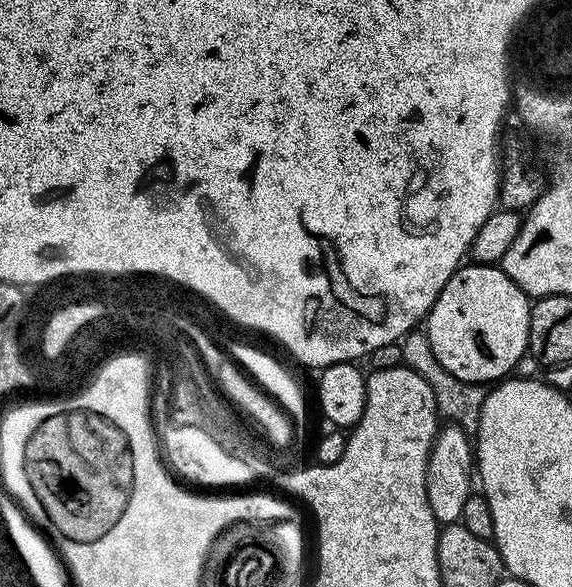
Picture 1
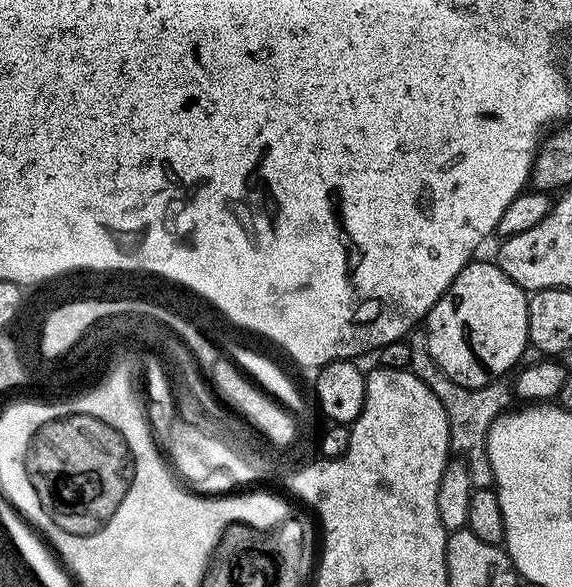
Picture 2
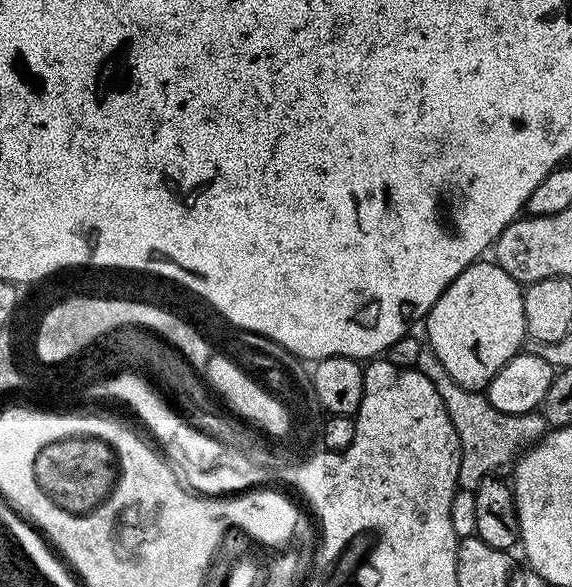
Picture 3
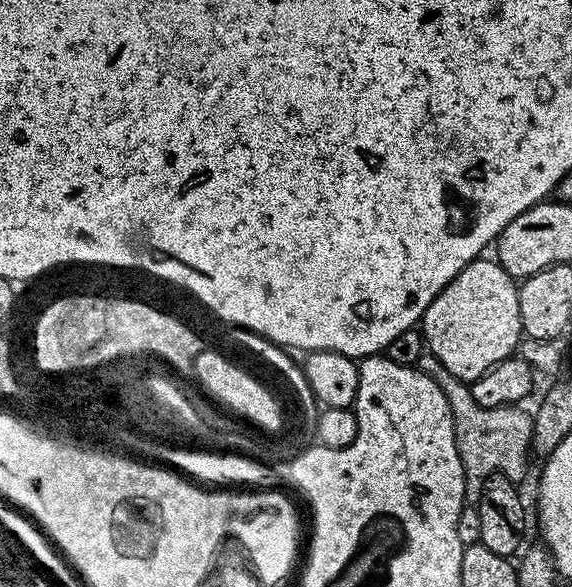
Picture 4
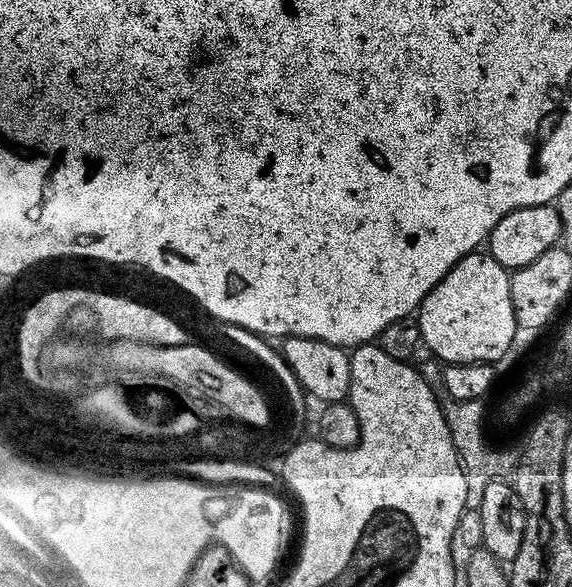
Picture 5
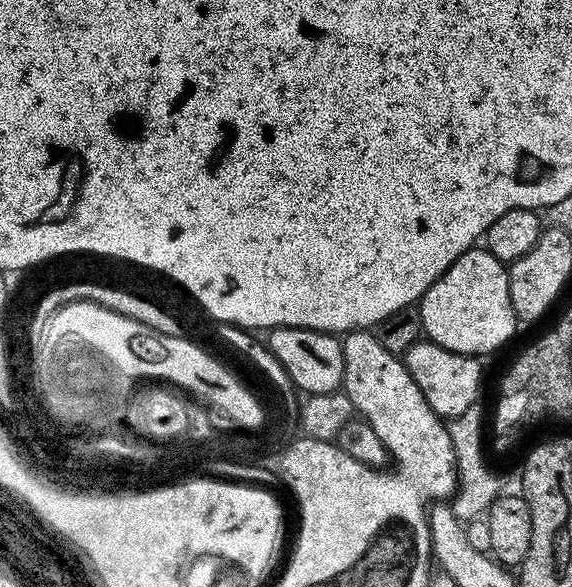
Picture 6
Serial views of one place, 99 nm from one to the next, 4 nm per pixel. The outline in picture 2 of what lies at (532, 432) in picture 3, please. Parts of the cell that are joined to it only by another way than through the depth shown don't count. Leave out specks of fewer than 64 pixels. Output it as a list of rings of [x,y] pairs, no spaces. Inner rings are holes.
[[[413,335],[410,340],[412,345],[412,367],[410,371],[422,382],[426,382],[426,386],[430,386],[430,390],[434,390],[438,402],[442,402],[442,410],[446,410],[446,418],[450,426],[451,451],[467,466],[473,488],[493,487],[492,467],[488,457],[488,431],[492,423],[498,417],[504,415],[509,407],[509,385],[507,388],[504,382],[497,382],[487,384],[484,388],[458,386],[458,382],[454,382],[447,376],[438,366],[438,362],[434,362],[425,337],[423,335],[415,336]]]

